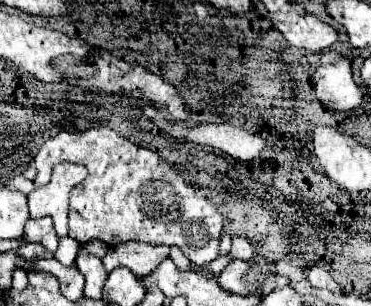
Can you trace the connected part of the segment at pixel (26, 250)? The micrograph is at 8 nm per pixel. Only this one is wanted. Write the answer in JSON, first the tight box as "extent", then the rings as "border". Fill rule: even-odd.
{"extent":[18,243,54,259],"border":[[[26,243],[26,245],[22,245],[22,247],[18,247],[18,251],[28,259],[28,257],[32,257],[32,259],[50,259],[54,253],[50,253],[46,247],[42,247],[40,243]]]}

